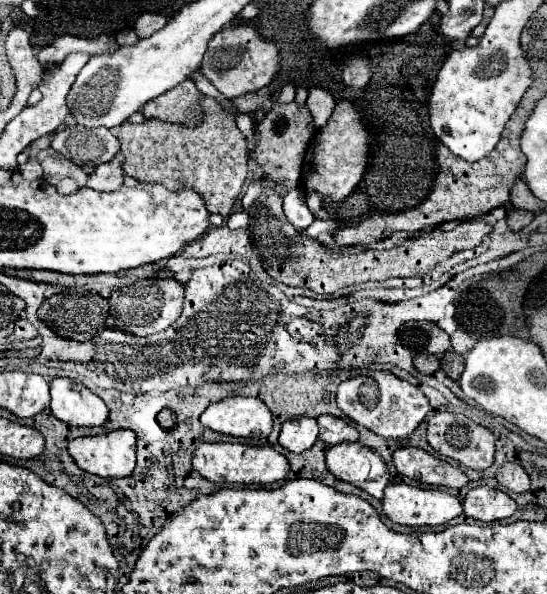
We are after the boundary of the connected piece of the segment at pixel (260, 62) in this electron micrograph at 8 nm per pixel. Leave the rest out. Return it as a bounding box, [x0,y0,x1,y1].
[200,26,280,100]

